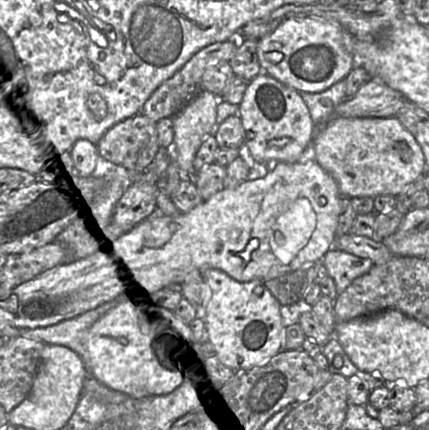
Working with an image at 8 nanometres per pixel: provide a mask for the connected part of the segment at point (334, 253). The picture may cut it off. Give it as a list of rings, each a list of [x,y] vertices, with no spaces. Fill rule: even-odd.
[[[334,247],[328,250],[321,262],[325,265],[328,276],[334,280],[337,294],[342,293],[354,279],[367,273],[374,265],[370,259]]]

